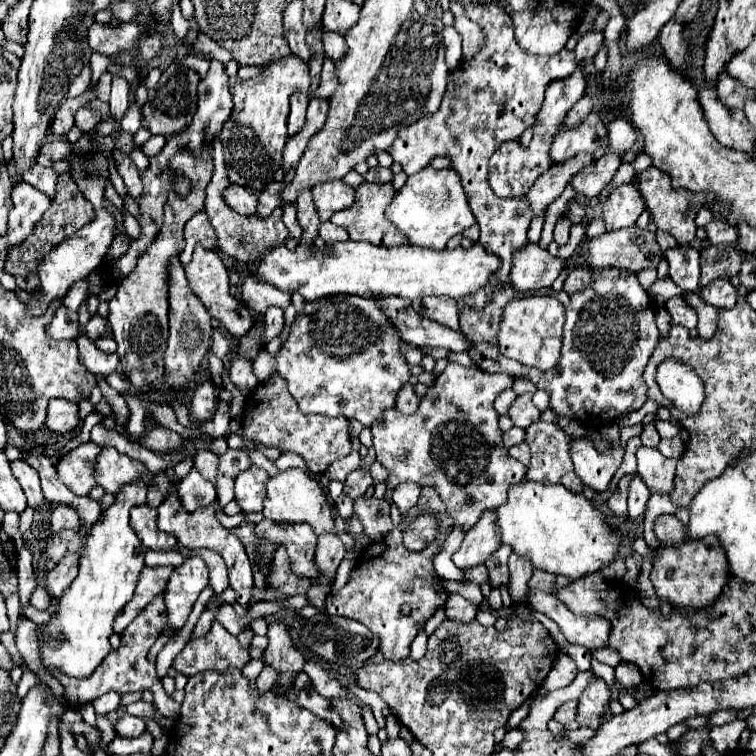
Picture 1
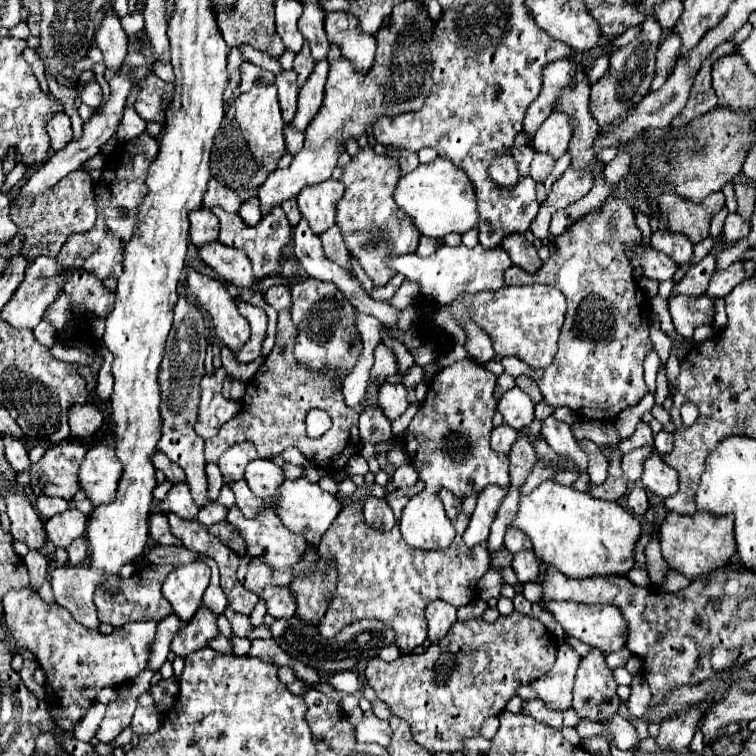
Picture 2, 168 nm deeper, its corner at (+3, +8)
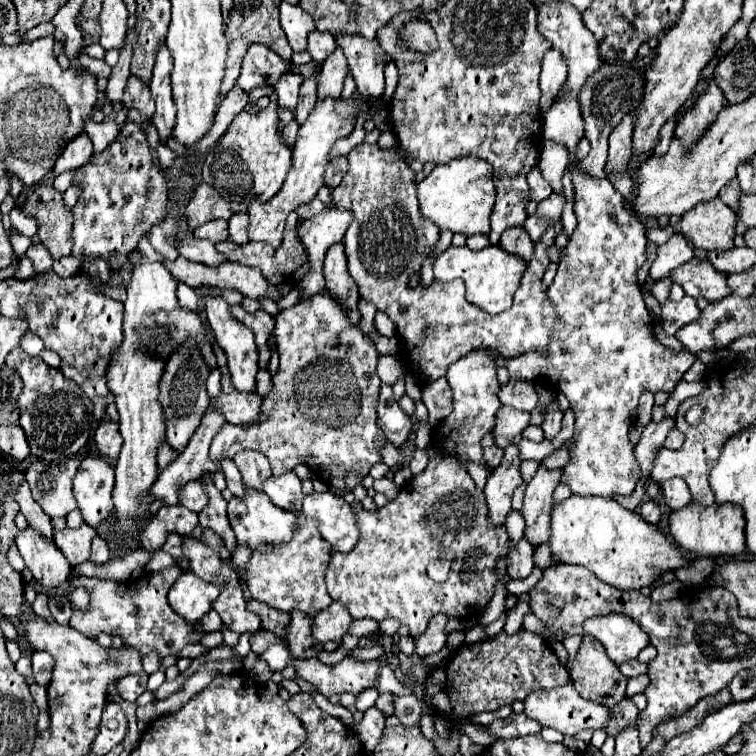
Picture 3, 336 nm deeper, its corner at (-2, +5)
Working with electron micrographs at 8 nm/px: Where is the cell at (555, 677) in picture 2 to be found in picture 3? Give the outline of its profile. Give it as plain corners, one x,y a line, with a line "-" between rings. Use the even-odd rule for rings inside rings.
568,680
568,684
564,684
562,688
552,688
552,690
540,690
540,692
532,692
526,702
524,702
524,714
530,720
536,720
540,726
548,726
554,728
558,732
562,732
564,736
574,736
580,730
598,730
606,726
608,720
608,708
602,704
594,704
590,700
584,700
572,686
572,680

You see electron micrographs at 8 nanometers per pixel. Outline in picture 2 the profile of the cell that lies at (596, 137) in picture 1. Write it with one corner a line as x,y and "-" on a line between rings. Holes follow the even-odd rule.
535,151
533,163
531,163
531,177
535,181
545,181
547,175
553,171
553,167
555,167
555,159
549,153

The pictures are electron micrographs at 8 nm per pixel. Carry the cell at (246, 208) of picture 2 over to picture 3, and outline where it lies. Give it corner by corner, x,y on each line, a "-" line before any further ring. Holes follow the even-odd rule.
234,214
234,216
230,218
230,240
232,240
234,244
246,244
246,242
248,242
246,228
248,228
246,214

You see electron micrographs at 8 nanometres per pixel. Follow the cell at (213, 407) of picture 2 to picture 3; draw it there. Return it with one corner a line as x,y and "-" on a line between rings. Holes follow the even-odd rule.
208,410
208,412
204,414
202,424
198,426
198,432
194,432
194,436
190,438
190,442
188,442
188,446
184,448
184,452
178,454
178,458
176,458
174,462
170,462
170,464
158,474
158,480
156,480
154,486
150,488
150,498
148,498
150,502
152,502
152,500
162,500
166,506
176,506
176,504
178,504
178,490
180,490
186,482
190,482
190,480
200,480
204,472
216,472
216,470
218,470
218,464
210,458
208,448
210,448
212,438
218,434
218,430
222,428
224,422
226,422
226,420
224,420
222,414
216,412
216,410

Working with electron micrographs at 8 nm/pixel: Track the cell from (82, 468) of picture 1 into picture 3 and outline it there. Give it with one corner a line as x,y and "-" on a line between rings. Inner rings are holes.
68,458
58,464
58,468
34,466
26,470
26,480
34,500
50,518
64,518
72,510
76,510
74,494
72,494
72,478
78,470
80,458

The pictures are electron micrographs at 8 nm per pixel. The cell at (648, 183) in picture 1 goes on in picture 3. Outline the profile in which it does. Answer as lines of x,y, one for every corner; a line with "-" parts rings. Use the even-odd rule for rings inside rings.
720,198
696,204
682,216
678,230
702,250
732,250
736,236
736,212

